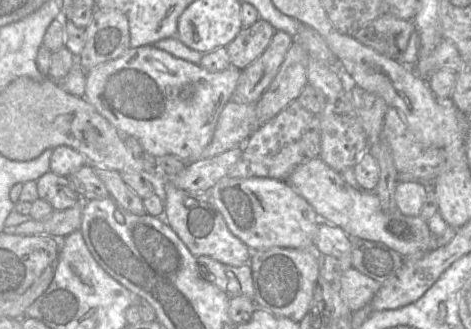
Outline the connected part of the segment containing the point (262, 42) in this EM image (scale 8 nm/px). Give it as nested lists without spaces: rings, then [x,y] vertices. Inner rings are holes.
[[[260,18],[252,26],[242,28],[225,47],[231,66],[245,69],[265,51],[274,34],[273,26]]]

